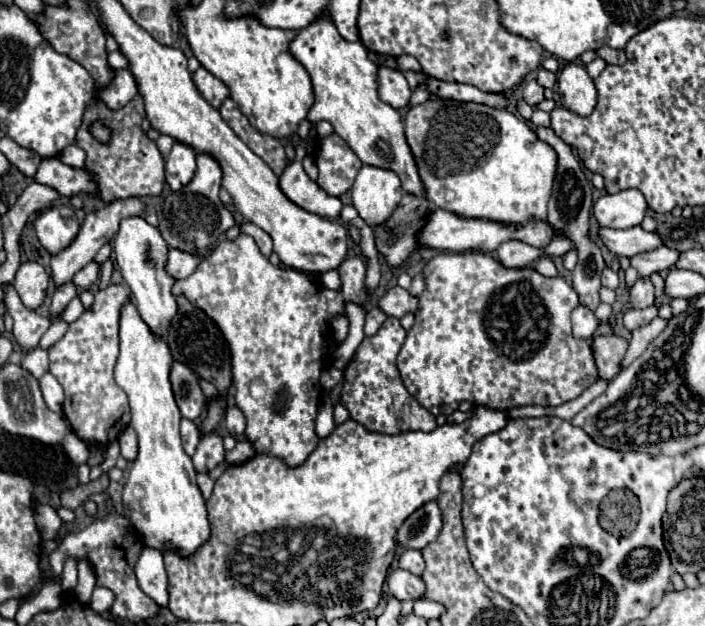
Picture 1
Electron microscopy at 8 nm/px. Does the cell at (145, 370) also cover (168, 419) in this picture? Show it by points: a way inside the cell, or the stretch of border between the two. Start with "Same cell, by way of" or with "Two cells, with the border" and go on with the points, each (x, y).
Same cell, by way of (150, 396)

